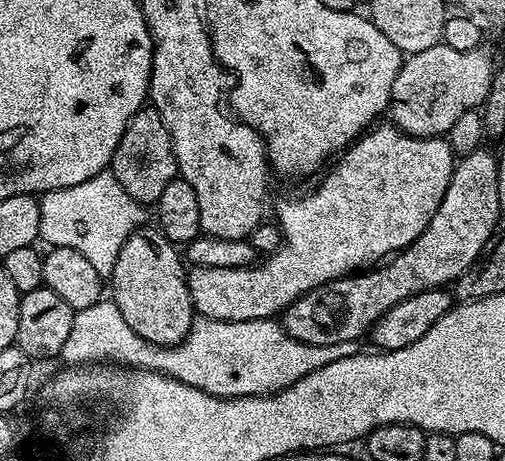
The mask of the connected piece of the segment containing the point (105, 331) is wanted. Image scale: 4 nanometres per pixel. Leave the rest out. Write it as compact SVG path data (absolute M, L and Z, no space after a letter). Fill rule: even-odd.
M102 299L94 307L75 310L70 336L59 360L65 366L115 363L129 369L149 369L198 387L211 397L264 397L298 383L310 371L318 371L318 367L326 367L334 359L349 357L357 351L354 341L337 345L302 343L291 337L276 319L219 321L199 315L193 316L190 331L179 345L152 345L122 319L122 311L111 299Z

